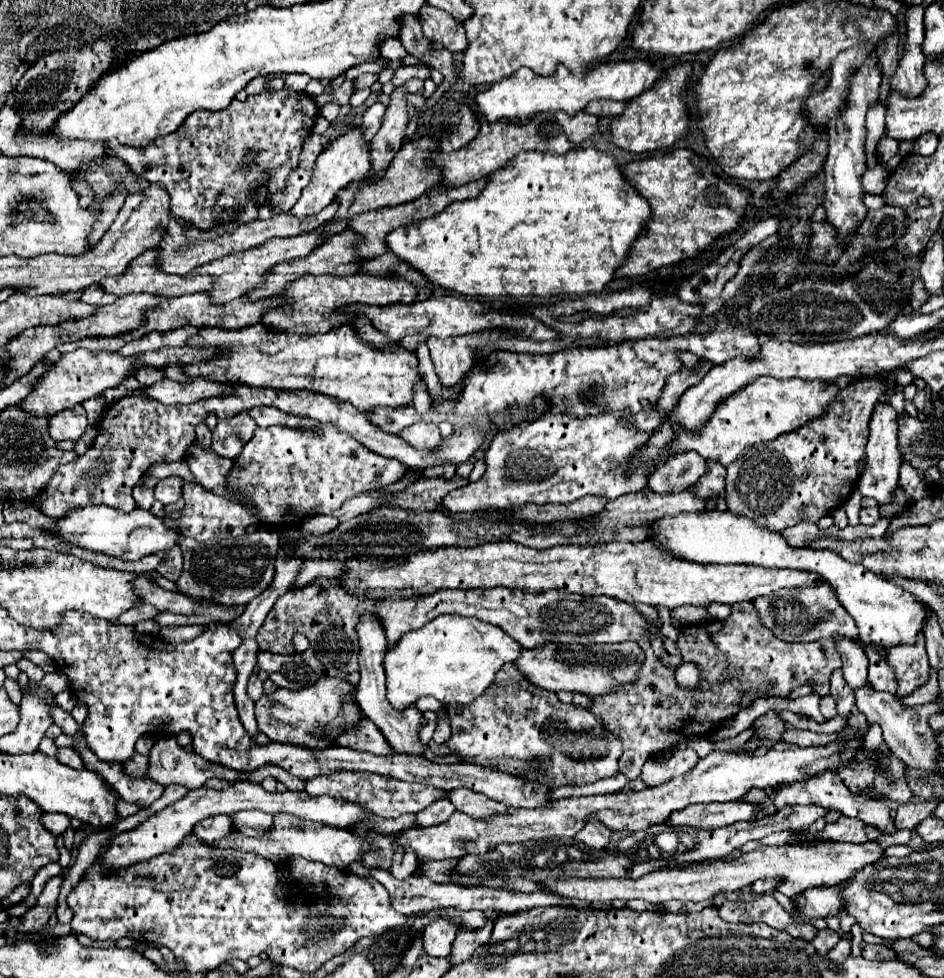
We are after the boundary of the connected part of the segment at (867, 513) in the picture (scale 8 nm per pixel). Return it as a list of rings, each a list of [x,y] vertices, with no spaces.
[[[872,506],[872,508],[862,508],[860,510],[860,524],[864,526],[872,526],[880,520],[880,514],[878,514],[878,506]]]

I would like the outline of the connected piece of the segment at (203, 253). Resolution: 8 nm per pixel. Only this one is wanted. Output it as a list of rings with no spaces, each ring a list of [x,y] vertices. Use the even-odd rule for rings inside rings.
[[[172,216],[170,224],[168,224],[168,230],[166,230],[168,236],[164,236],[162,242],[160,242],[160,250],[162,250],[160,266],[168,274],[188,274],[194,268],[204,266],[204,264],[208,264],[212,260],[224,258],[224,256],[228,256],[232,252],[256,248],[256,246],[264,244],[266,240],[270,240],[266,236],[272,236],[270,234],[272,228],[270,228],[268,222],[270,220],[252,220],[252,224],[232,224],[232,222],[228,224],[226,222],[226,224],[220,224],[220,226],[212,228],[212,230],[204,232],[204,230],[198,230],[194,226],[188,226],[188,224],[178,226],[178,220]]]

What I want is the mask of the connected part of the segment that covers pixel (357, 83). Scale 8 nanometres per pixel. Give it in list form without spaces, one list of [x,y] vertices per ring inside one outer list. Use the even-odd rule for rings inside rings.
[[[360,74],[358,78],[352,80],[352,86],[354,86],[354,92],[358,92],[362,88],[370,88],[374,82],[376,82],[376,74]]]

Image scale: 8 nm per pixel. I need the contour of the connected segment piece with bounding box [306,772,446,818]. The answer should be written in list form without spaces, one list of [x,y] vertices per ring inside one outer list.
[[[332,772],[332,776],[316,776],[310,780],[312,788],[306,788],[308,794],[312,796],[332,796],[332,798],[342,798],[348,802],[362,802],[372,814],[384,816],[384,818],[398,818],[408,812],[420,812],[434,804],[440,798],[446,798],[446,792],[440,788],[432,786],[422,786],[422,784],[408,784],[408,782],[396,782],[388,776],[372,774],[372,772]]]

